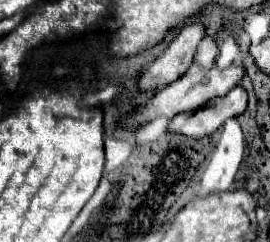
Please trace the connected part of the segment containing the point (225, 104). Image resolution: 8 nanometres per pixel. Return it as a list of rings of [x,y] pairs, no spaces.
[[[236,85],[234,89],[228,91],[228,95],[214,97],[196,111],[176,115],[170,121],[168,129],[188,137],[204,137],[214,133],[220,125],[224,125],[226,119],[242,115],[246,109],[246,103],[248,103],[246,89]]]

